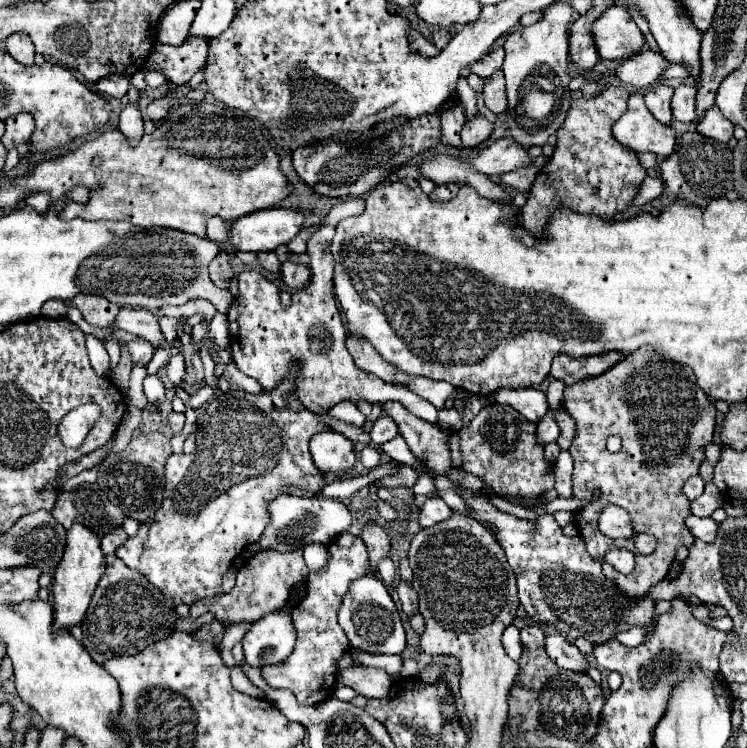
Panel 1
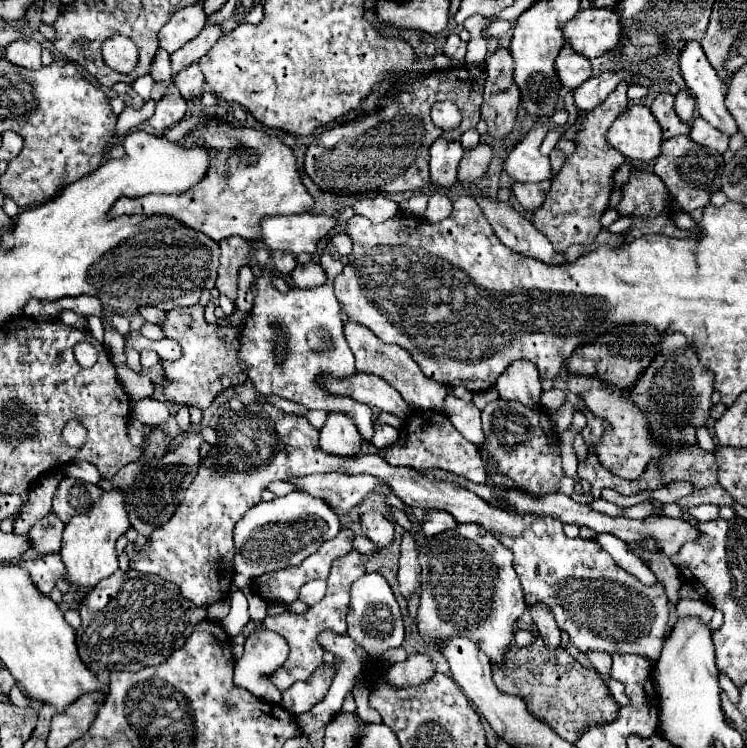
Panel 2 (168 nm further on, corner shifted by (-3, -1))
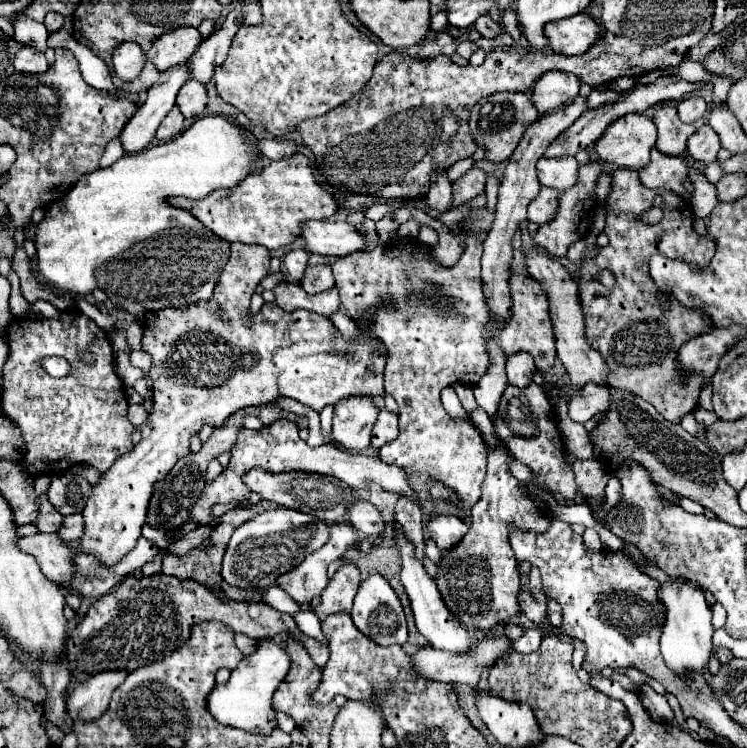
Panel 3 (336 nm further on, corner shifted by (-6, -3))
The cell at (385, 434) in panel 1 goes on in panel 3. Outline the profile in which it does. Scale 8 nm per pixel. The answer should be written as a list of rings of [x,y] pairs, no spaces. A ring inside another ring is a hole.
[[[382,409],[372,429],[372,447],[380,449],[382,445],[390,443],[396,437],[398,437],[398,415],[390,413],[388,409]]]

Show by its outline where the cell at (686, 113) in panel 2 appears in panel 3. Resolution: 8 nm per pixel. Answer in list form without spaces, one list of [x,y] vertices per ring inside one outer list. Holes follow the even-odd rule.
[[[686,97],[680,101],[678,105],[678,115],[682,119],[682,123],[694,123],[698,119],[702,119],[708,111],[708,103],[702,99],[702,97]]]

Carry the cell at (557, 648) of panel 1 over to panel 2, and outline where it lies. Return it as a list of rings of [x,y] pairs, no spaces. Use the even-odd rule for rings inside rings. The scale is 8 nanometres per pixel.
[[[537,605],[535,609],[531,609],[531,615],[539,629],[539,635],[543,637],[543,641],[547,645],[547,651],[555,653],[559,649],[559,639],[561,639],[561,631],[555,625],[555,619],[551,617],[551,613],[547,613],[545,605]]]

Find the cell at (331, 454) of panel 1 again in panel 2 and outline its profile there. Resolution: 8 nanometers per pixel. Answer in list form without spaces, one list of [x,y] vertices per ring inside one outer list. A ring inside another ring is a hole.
[[[329,413],[319,437],[321,451],[337,457],[355,457],[361,453],[361,443],[363,439],[347,415]]]

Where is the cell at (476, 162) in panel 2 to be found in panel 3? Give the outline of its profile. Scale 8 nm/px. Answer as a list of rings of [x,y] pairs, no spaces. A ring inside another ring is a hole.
[[[472,167],[452,185],[452,205],[468,203],[476,195],[484,193],[484,187],[486,187],[486,173],[478,167]]]

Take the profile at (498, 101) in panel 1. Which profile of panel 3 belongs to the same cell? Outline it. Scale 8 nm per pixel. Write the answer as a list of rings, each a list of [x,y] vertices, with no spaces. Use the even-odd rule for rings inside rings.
[[[498,93],[498,95],[490,95],[490,97],[482,99],[478,105],[474,105],[468,125],[470,125],[470,133],[474,137],[474,143],[486,151],[484,157],[492,163],[502,163],[502,161],[510,159],[526,125],[536,119],[538,119],[538,111],[534,109],[534,105],[530,103],[526,93]]]

